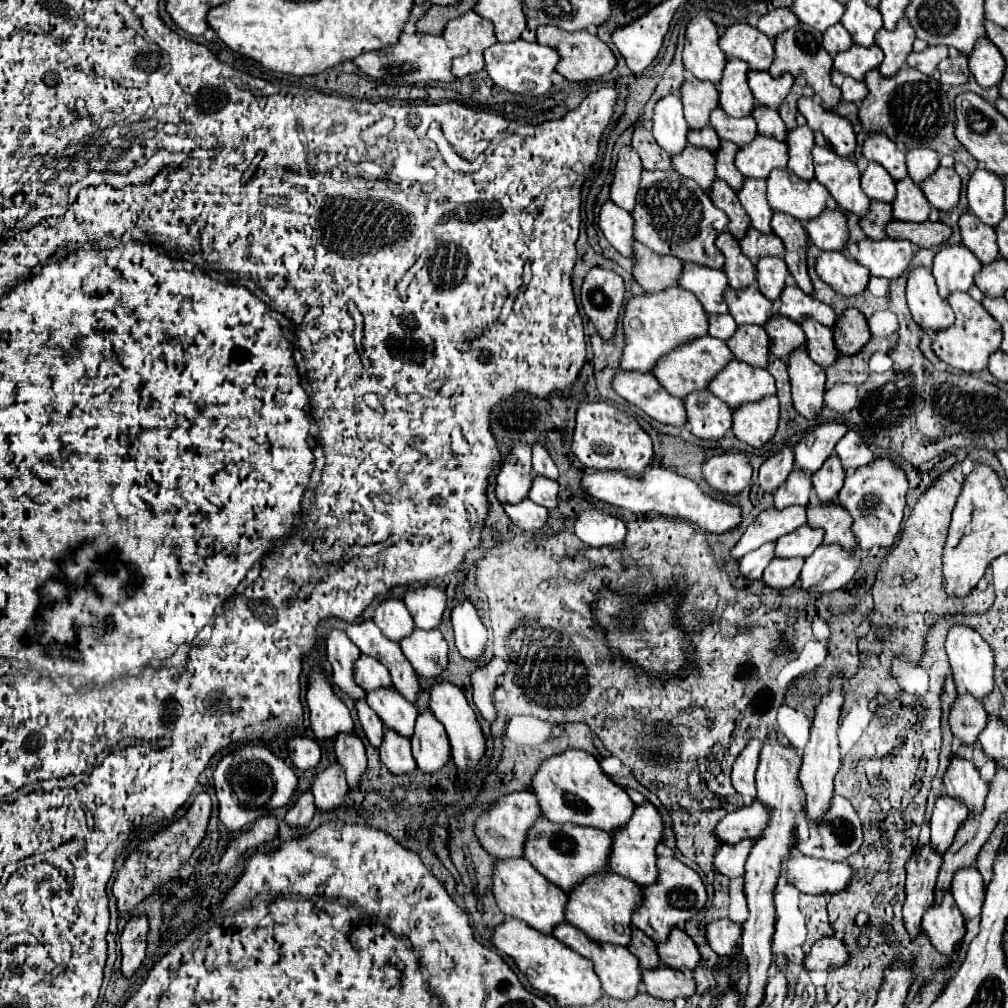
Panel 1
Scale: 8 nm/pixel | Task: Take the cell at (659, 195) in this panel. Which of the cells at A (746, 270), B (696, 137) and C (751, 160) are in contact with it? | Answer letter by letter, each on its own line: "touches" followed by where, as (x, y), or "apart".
A: touches (719, 249)
B: apart
C: apart

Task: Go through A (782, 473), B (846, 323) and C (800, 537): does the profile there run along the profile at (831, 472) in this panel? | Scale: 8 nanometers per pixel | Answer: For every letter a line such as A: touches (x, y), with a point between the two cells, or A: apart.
A: apart
B: apart
C: apart

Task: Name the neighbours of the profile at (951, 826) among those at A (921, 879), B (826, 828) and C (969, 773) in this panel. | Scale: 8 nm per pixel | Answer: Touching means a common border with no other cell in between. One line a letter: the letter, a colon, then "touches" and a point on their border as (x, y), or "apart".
A: touches (934, 849)
B: apart
C: touches (958, 798)

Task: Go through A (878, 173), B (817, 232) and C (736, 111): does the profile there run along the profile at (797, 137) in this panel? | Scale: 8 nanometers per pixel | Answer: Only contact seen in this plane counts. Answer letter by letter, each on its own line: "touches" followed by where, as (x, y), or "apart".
A: apart
B: apart
C: apart

